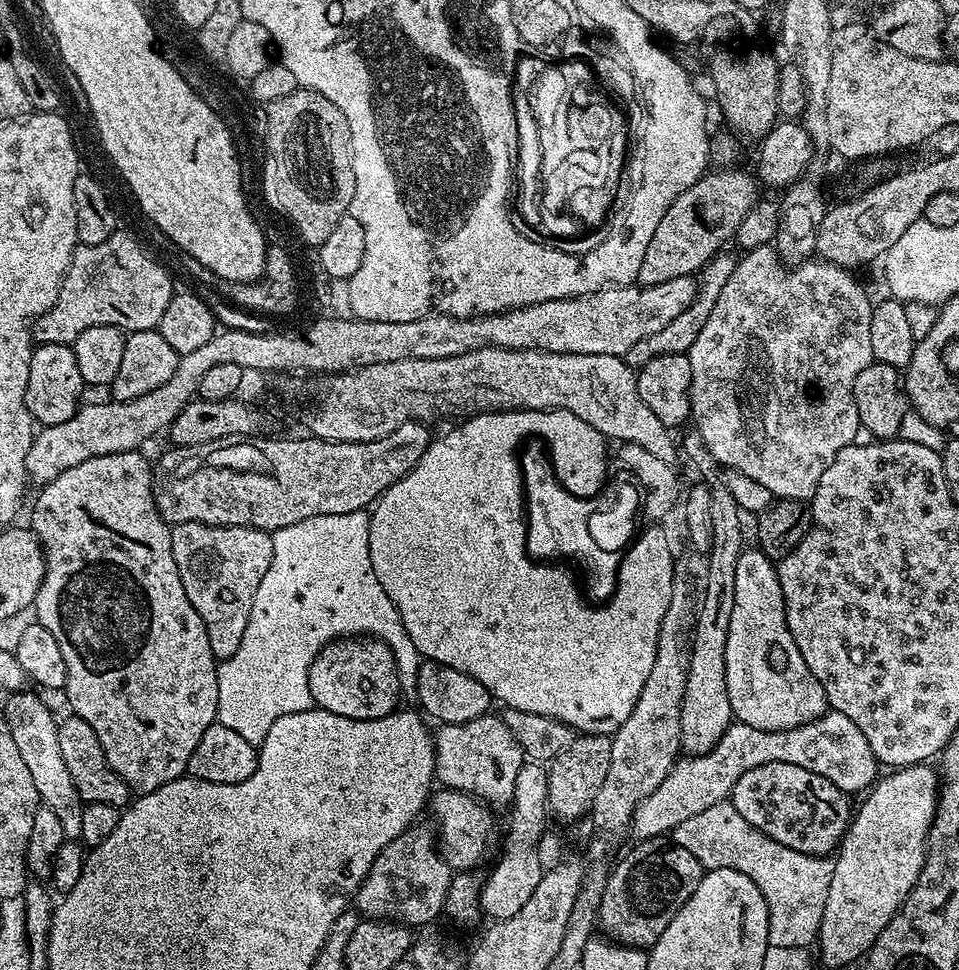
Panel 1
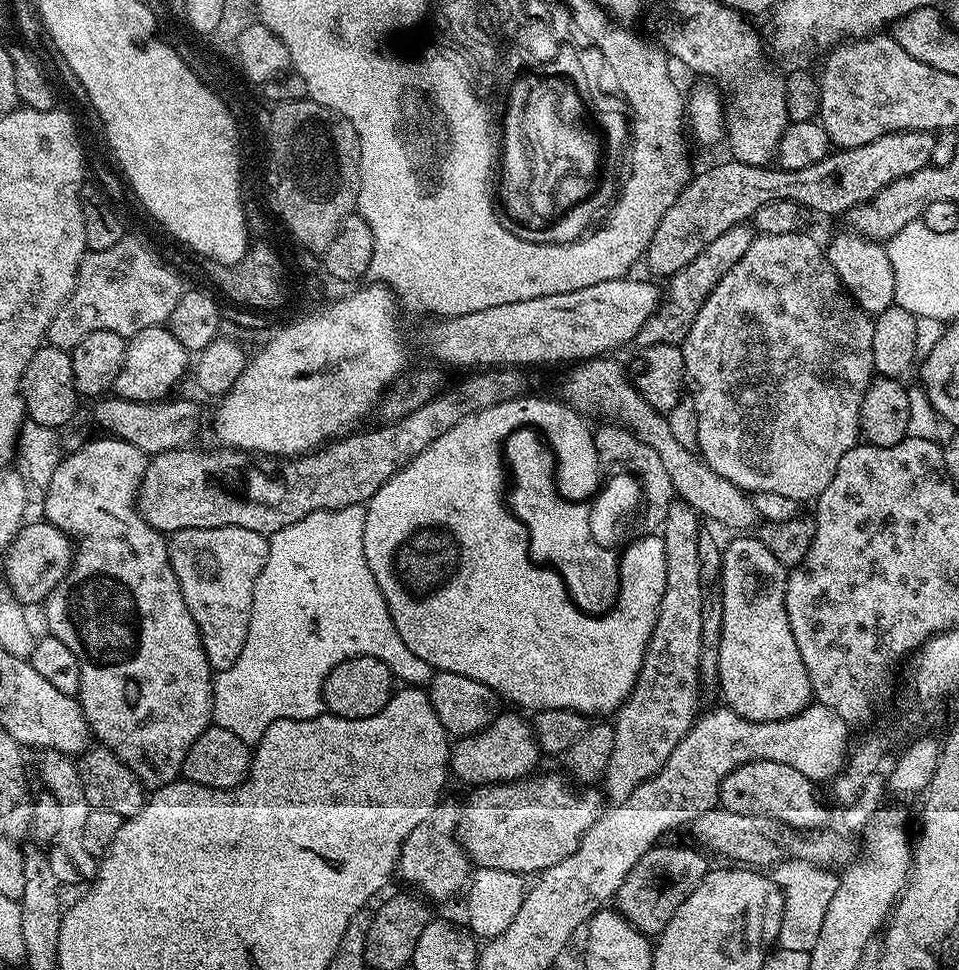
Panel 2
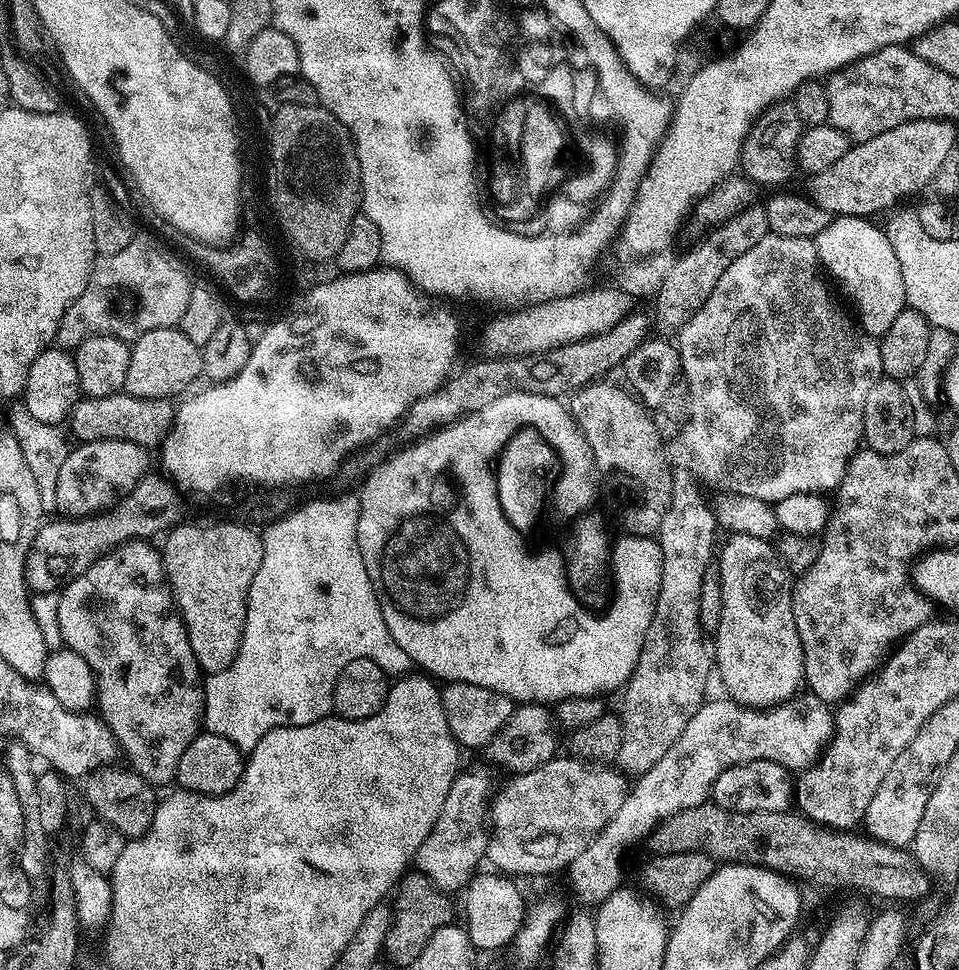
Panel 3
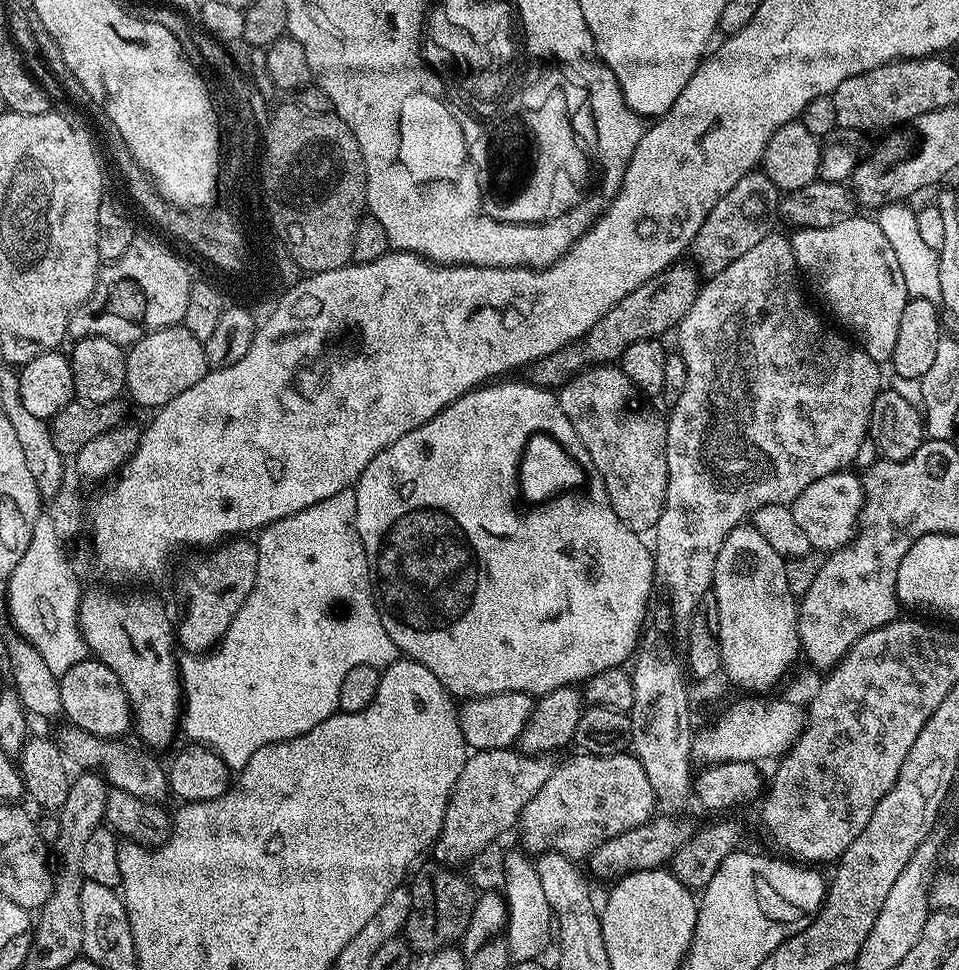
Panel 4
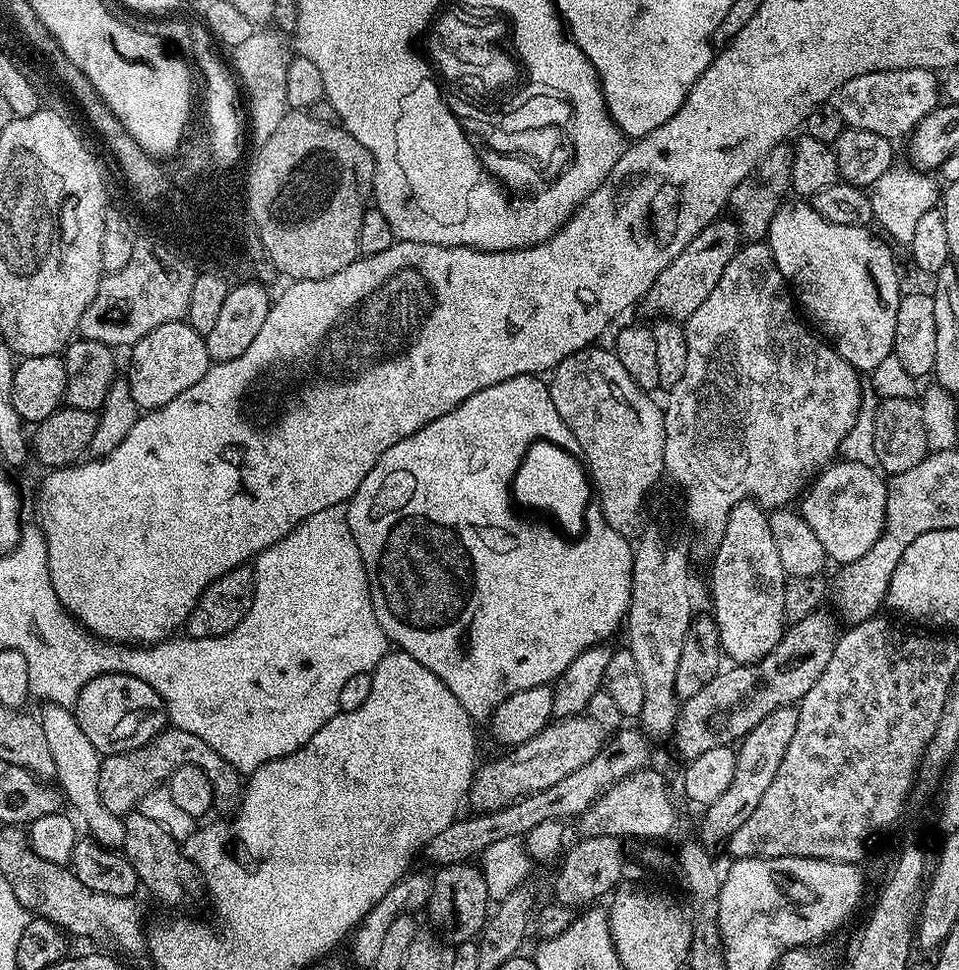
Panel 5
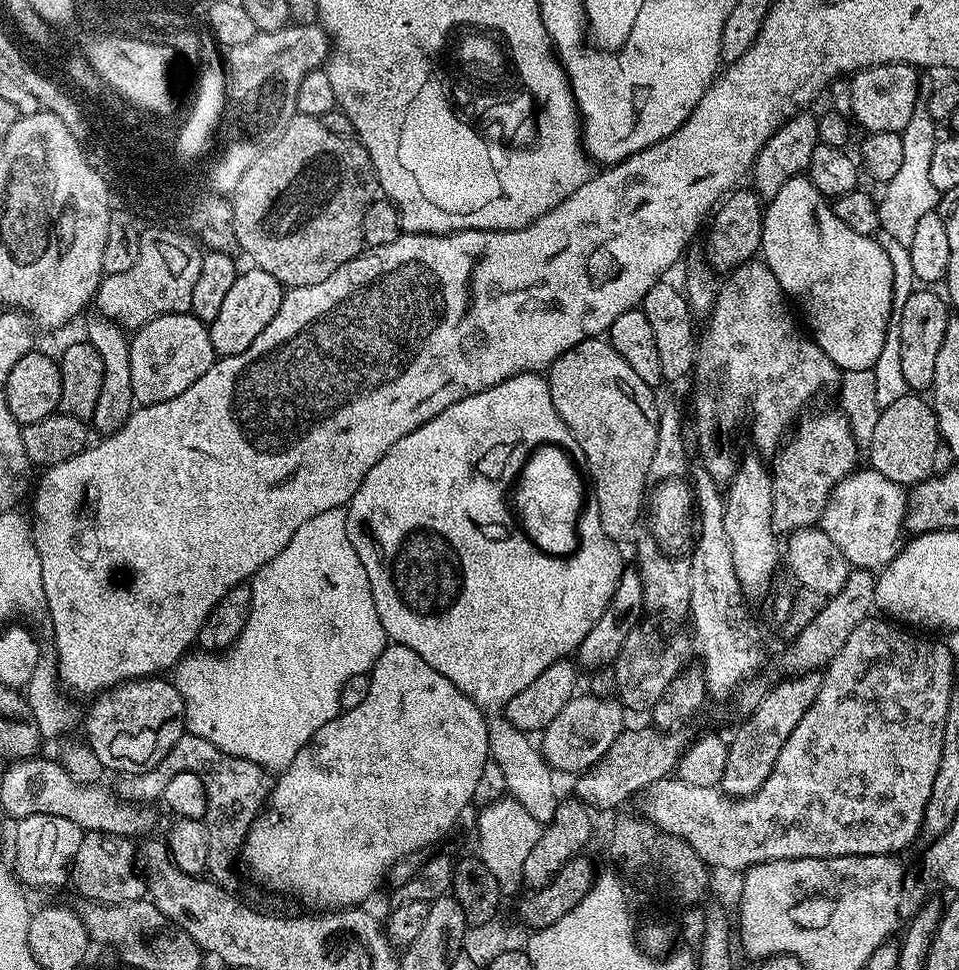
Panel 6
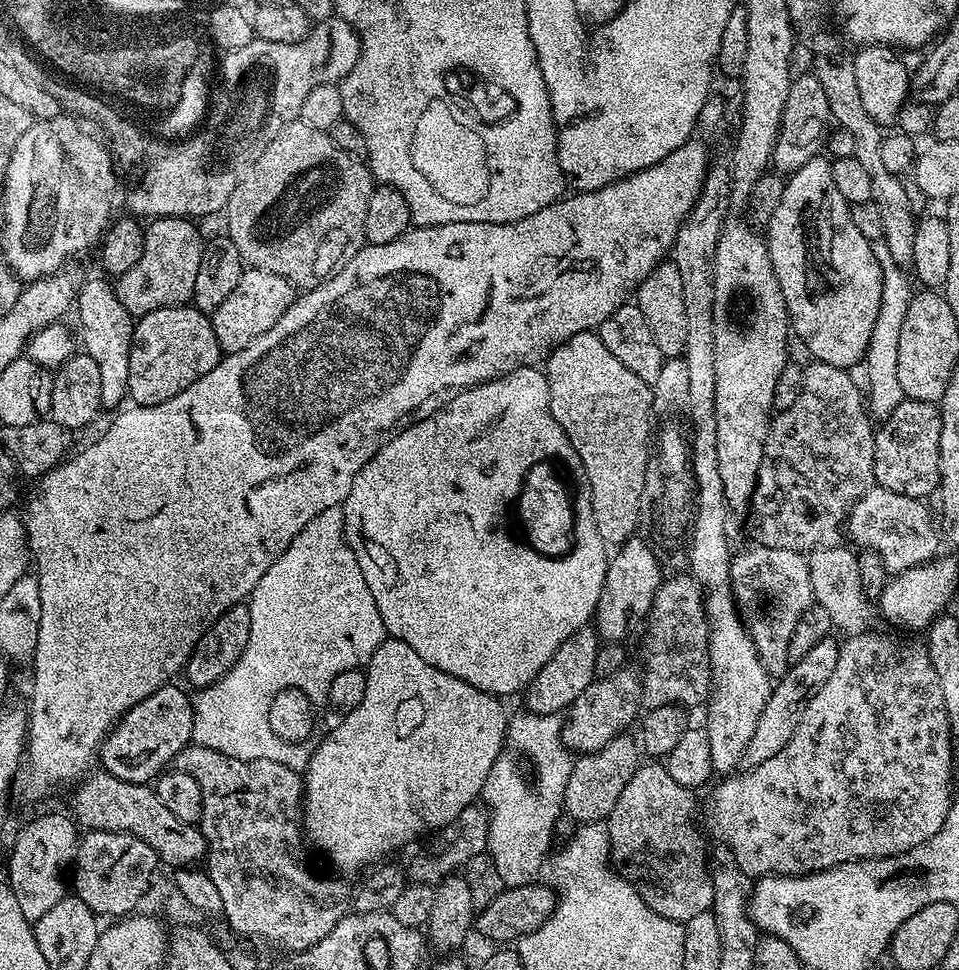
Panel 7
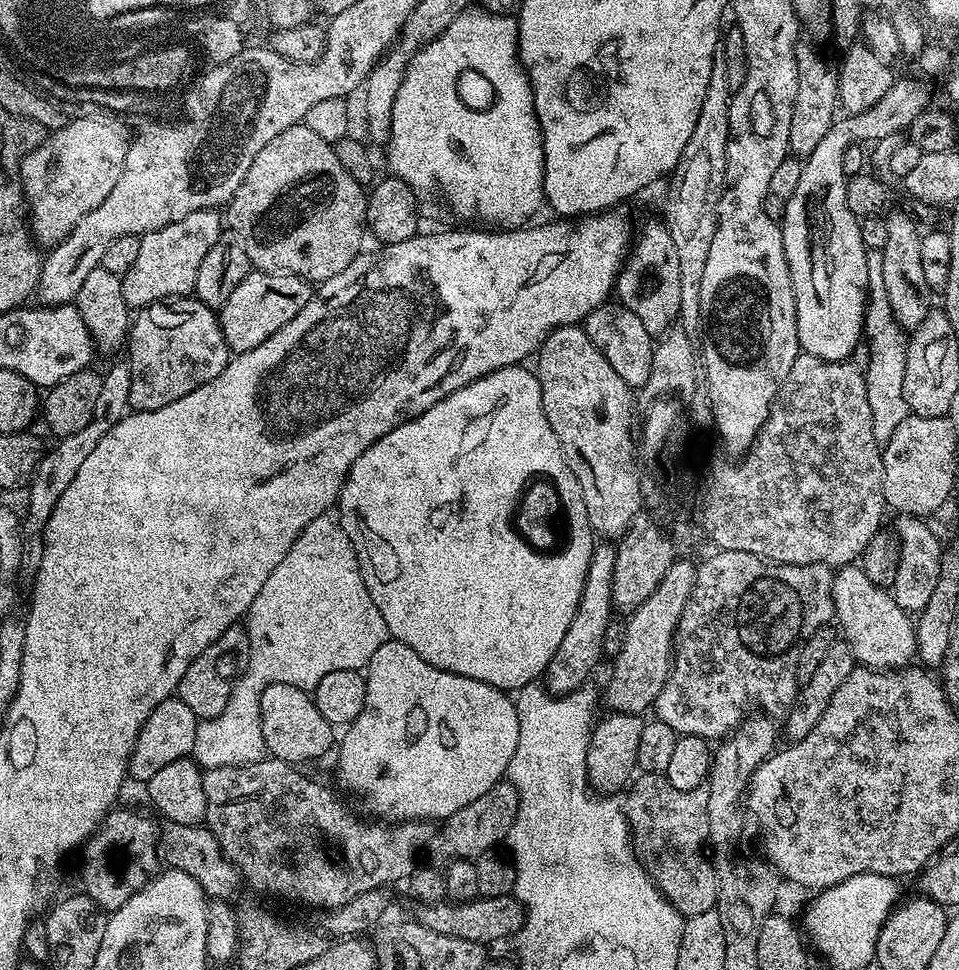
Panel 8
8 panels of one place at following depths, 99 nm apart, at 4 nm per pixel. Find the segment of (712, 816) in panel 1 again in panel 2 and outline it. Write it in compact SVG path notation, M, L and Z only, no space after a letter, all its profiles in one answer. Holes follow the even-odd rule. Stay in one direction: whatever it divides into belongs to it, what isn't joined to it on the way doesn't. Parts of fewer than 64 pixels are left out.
M784 860L773 867L772 880L781 888L785 907L777 945L786 950L811 952L822 930L826 909L837 890L839 877L831 869L805 860Z

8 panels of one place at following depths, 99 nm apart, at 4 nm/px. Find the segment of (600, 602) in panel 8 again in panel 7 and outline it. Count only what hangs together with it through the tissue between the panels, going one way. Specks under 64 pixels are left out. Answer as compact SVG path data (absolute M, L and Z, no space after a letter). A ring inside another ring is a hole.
M592 626L579 628L558 650L554 650L554 658L538 670L538 674L530 681L522 699L525 700L527 711L534 713L535 716L555 716L567 713L572 707L572 703L590 686L596 679L594 674L594 658L598 658L598 650L601 641L596 635L596 629Z

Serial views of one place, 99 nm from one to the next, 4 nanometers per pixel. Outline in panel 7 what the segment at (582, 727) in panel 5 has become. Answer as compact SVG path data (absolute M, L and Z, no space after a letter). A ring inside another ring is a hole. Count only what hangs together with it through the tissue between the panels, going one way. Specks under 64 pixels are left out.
M625 666L610 678L593 680L572 703L560 729L564 747L573 754L601 750L615 736L627 733L632 723L637 723L642 712L642 680L632 666Z

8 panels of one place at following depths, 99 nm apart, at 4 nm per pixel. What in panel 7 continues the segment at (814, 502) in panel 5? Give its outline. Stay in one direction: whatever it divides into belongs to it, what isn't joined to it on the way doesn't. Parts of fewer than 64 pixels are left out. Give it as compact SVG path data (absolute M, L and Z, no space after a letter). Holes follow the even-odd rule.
M880 485L873 488L856 503L847 518L848 538L857 549L878 553L889 575L902 573L916 565L935 559L941 540L939 529L921 499L896 494Z

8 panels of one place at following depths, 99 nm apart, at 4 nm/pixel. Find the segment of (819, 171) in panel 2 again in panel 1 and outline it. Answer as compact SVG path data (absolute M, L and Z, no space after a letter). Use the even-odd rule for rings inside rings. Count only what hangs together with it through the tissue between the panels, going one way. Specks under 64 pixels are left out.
M724 166L701 176L690 190L682 190L666 210L658 230L646 246L642 266L638 266L636 280L643 286L670 282L670 278L695 277L725 247L727 240L735 237L742 218L761 199L762 188L751 171L743 172L740 166ZM716 171L716 172L715 172ZM749 172L749 173L748 173Z

